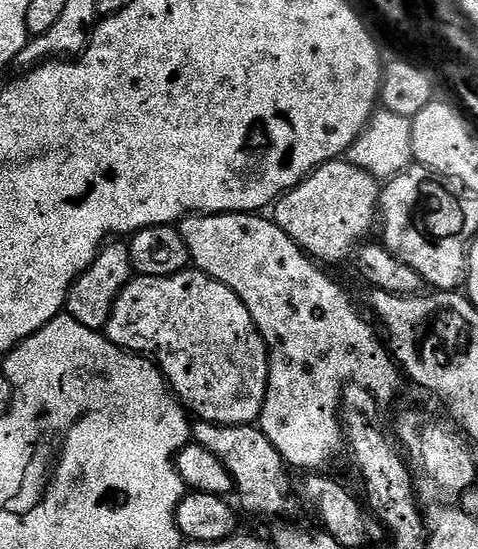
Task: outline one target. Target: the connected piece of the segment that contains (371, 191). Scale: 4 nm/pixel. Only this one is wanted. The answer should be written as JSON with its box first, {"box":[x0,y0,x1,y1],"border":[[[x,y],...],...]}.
{"box":[271,160,382,263],"border":[[[334,160],[323,164],[320,168],[305,177],[299,185],[286,194],[282,194],[277,199],[271,210],[271,217],[287,236],[291,236],[297,241],[298,246],[305,251],[308,257],[318,263],[341,262],[345,257],[352,255],[362,242],[374,233],[375,227],[379,222],[379,203],[381,201],[382,187],[378,179],[363,172],[348,160]]]}

